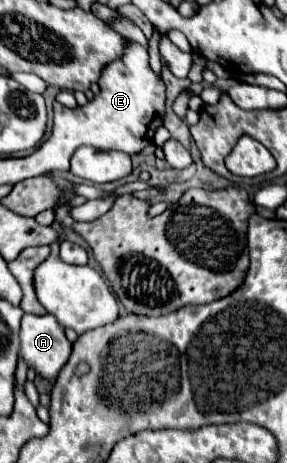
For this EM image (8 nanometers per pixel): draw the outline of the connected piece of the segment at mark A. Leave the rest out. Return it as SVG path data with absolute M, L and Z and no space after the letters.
M24 314L20 340L22 360L26 366L32 368L40 378L56 380L72 352L72 344L56 318L52 318L52 314Z

